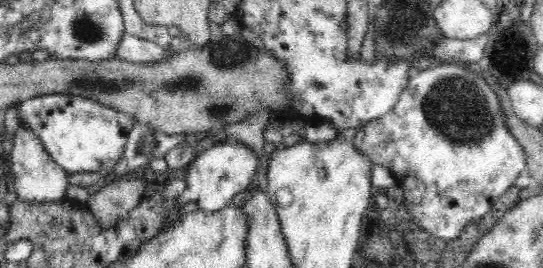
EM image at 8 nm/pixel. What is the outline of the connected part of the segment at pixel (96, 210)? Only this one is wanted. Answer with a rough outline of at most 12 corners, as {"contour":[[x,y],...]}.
{"contour":[[116,179],[86,202],[113,226],[144,198],[138,179]]}

